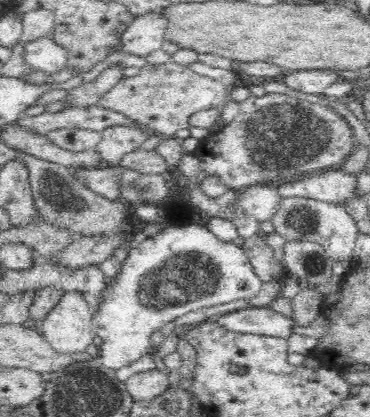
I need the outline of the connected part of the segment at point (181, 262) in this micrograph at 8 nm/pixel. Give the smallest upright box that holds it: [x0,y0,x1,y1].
[93,220,262,370]

